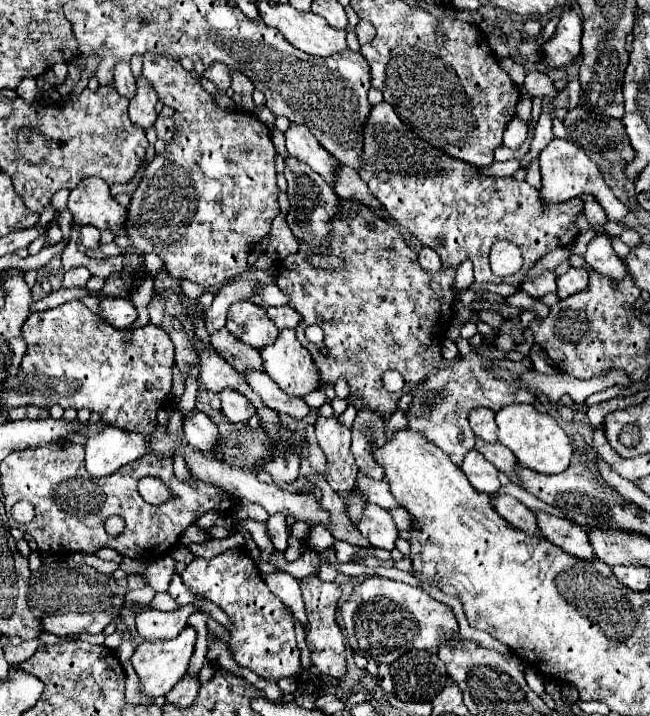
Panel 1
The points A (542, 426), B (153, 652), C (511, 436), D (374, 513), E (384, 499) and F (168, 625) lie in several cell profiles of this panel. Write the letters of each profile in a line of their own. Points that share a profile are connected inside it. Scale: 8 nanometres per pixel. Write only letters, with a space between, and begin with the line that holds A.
A C
B
D
E
F

